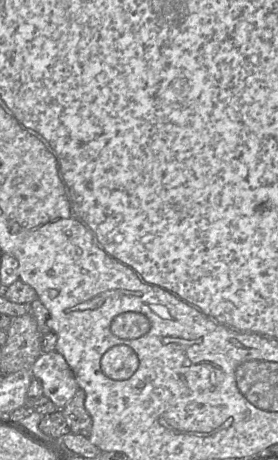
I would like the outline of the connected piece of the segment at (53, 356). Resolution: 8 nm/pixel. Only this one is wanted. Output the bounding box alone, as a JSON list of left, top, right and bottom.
[31,352,79,409]

